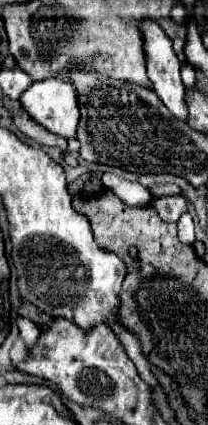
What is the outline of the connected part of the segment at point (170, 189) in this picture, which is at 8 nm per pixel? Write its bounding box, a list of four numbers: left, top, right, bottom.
[150,184,181,197]

